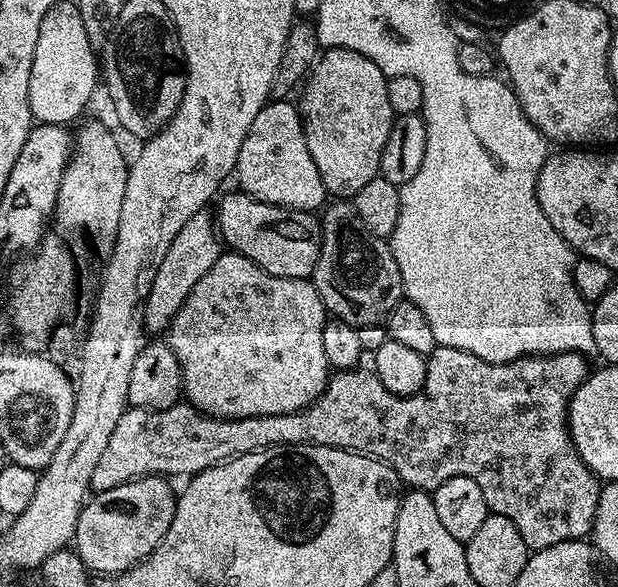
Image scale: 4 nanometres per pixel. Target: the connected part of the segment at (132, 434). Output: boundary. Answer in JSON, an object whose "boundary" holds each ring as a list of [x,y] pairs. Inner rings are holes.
{"boundary":[[[436,347],[427,357],[427,377],[422,392],[415,396],[395,396],[378,378],[374,371],[367,370],[339,370],[327,381],[327,389],[314,400],[308,408],[293,414],[273,414],[272,416],[254,416],[253,418],[237,418],[236,420],[219,420],[216,416],[206,416],[205,413],[197,411],[192,404],[180,402],[168,408],[133,408],[128,407],[127,411],[121,414],[113,434],[109,438],[109,446],[105,446],[105,454],[101,454],[101,462],[97,462],[93,469],[91,479],[91,492],[104,492],[113,490],[113,486],[121,486],[130,480],[137,480],[141,476],[161,476],[164,478],[176,478],[183,476],[190,478],[196,472],[212,468],[215,464],[222,464],[224,460],[231,460],[234,456],[260,452],[263,448],[281,448],[285,444],[316,444],[317,446],[329,446],[330,448],[344,448],[350,452],[360,452],[366,456],[372,456],[374,460],[383,460],[394,472],[399,475],[404,485],[415,490],[434,490],[441,486],[449,478],[468,476],[481,486],[481,494],[485,494],[485,502],[488,509],[496,516],[509,518],[513,526],[521,534],[525,546],[529,550],[538,550],[545,546],[557,546],[557,542],[566,540],[581,540],[591,535],[591,527],[597,514],[597,502],[599,501],[599,489],[601,481],[594,476],[585,466],[585,462],[577,454],[577,450],[571,441],[571,431],[567,428],[567,411],[571,405],[571,399],[575,391],[585,382],[589,375],[587,368],[588,357],[577,352],[559,352],[555,356],[522,356],[520,360],[510,360],[504,364],[485,362],[465,350],[456,348]]]}

